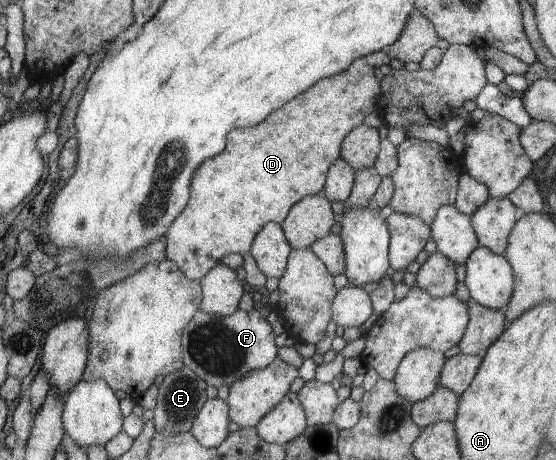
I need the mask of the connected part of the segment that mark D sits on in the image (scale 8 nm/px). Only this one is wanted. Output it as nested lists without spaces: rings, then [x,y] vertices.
[[[361,57],[353,62],[345,72],[341,72],[341,74],[337,74],[337,76],[332,76],[328,79],[321,79],[319,83],[315,83],[311,88],[308,88],[307,91],[302,92],[300,95],[297,95],[295,99],[285,103],[285,108],[279,107],[277,112],[273,112],[273,116],[269,116],[269,120],[265,120],[265,122],[261,122],[261,124],[257,124],[257,126],[253,126],[253,128],[236,128],[230,131],[223,152],[220,152],[219,155],[214,156],[212,159],[205,160],[205,162],[197,168],[195,174],[193,174],[187,206],[185,206],[181,214],[171,223],[167,234],[165,234],[166,258],[177,264],[184,271],[185,276],[190,277],[193,281],[199,282],[199,280],[203,279],[204,276],[219,263],[219,260],[221,260],[223,256],[233,253],[241,253],[243,255],[251,250],[256,235],[259,234],[265,224],[281,224],[287,218],[291,208],[299,203],[301,199],[319,194],[319,190],[321,190],[323,184],[325,184],[325,174],[327,174],[329,168],[339,160],[340,152],[343,150],[344,139],[351,134],[353,128],[361,126],[361,122],[363,122],[363,118],[367,116],[367,112],[373,112],[373,110],[375,110],[375,102],[379,102],[377,98],[380,98],[379,92],[381,92],[381,90],[379,90],[379,82],[375,80],[373,70],[365,64],[365,57]]]

